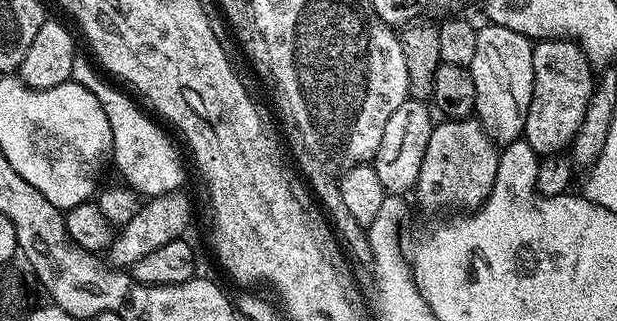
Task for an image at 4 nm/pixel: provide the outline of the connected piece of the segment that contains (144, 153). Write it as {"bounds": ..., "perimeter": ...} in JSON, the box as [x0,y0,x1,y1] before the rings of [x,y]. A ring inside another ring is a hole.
{"bounds":[72,58,184,197],"perimeter":[[[78,58],[72,67],[72,80],[88,91],[89,96],[96,99],[96,103],[106,110],[106,118],[110,120],[112,131],[111,163],[116,163],[116,168],[121,172],[123,183],[135,189],[141,197],[165,196],[168,192],[183,189],[184,164],[180,161],[180,152],[172,145],[172,140],[127,96],[115,88],[115,83],[107,84],[95,67]]]}

